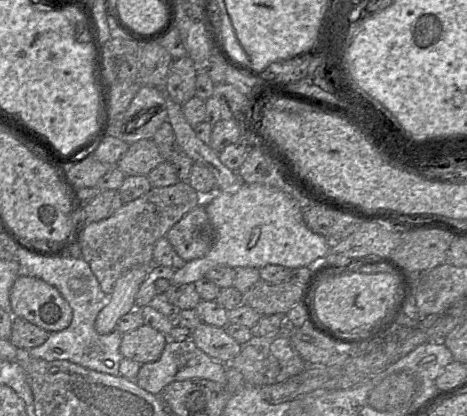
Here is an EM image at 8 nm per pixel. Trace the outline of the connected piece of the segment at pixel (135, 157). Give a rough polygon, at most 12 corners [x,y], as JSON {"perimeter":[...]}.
{"perimeter":[[153,139],[129,144],[115,167],[148,176],[163,157]]}

